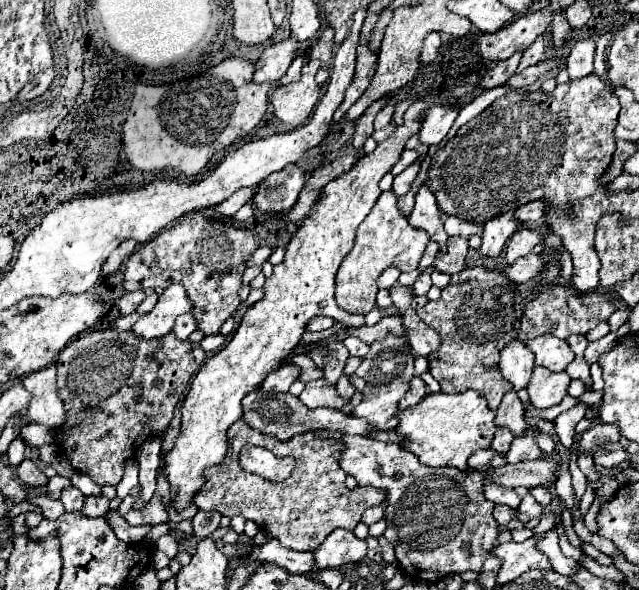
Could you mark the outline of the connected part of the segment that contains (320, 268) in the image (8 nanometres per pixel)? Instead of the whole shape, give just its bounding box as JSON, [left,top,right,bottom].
[165,48,485,510]

